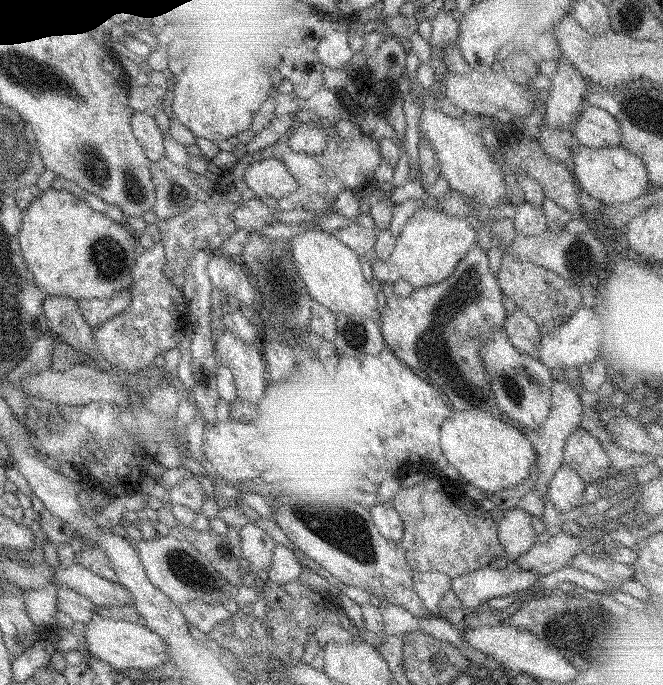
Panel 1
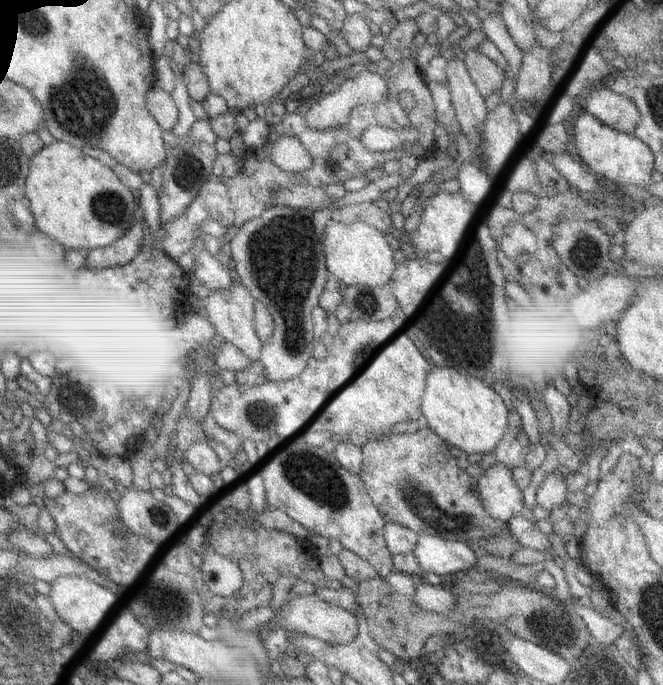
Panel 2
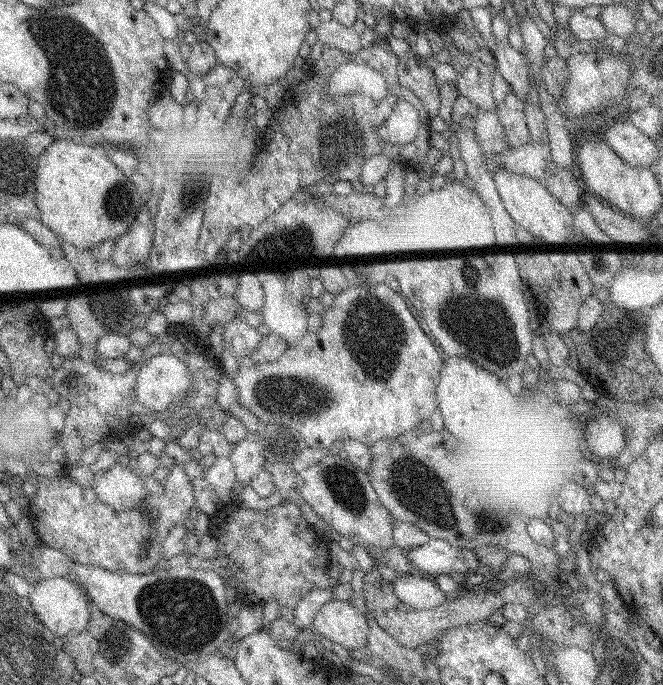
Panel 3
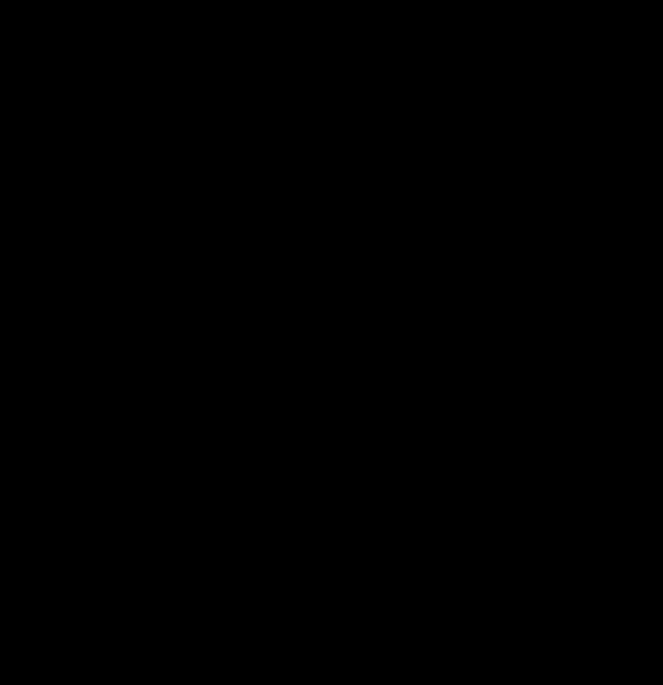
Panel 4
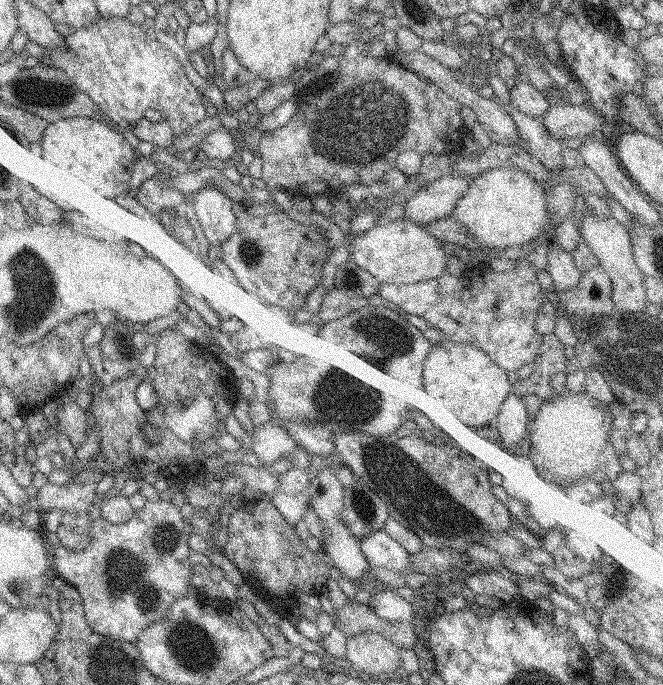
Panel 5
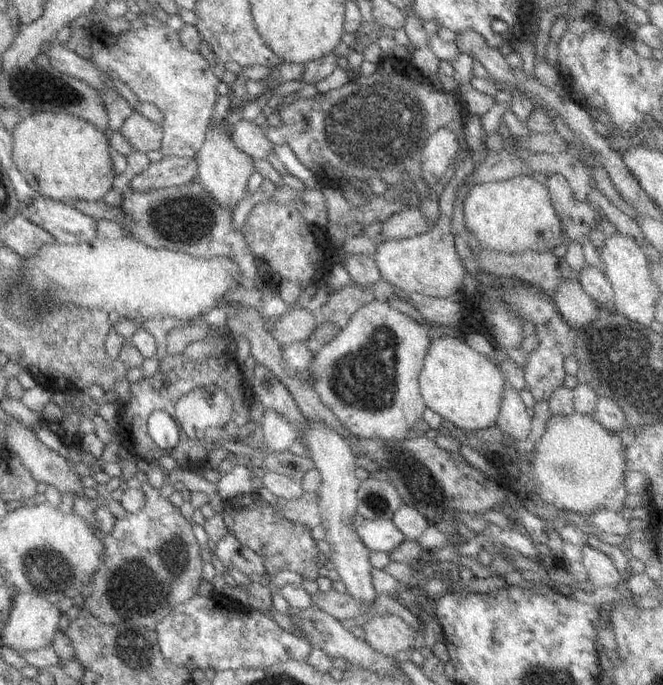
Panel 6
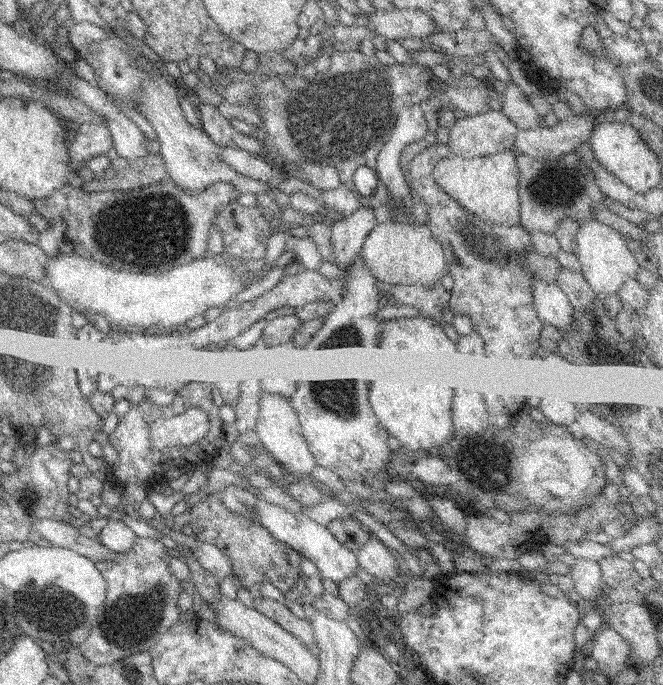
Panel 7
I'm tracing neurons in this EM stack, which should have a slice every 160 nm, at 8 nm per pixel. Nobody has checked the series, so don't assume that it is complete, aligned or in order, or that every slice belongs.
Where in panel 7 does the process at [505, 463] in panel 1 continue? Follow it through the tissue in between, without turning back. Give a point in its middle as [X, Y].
[412, 397]

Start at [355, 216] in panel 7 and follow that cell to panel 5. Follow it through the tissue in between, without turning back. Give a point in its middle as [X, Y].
[434, 203]

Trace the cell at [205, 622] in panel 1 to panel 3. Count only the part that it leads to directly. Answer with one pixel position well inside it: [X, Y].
[64, 516]

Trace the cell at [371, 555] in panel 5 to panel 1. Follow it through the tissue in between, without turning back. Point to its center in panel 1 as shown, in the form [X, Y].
[477, 587]

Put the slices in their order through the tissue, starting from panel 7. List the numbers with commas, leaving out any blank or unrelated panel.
7, 6, 5, 3, 2, 1

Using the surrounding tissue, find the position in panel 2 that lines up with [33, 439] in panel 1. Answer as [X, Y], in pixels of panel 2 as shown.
[30, 396]

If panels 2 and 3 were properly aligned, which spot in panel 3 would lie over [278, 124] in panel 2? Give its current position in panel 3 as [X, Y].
[272, 116]

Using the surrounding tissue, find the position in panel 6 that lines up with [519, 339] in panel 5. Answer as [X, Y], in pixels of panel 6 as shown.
[518, 349]

